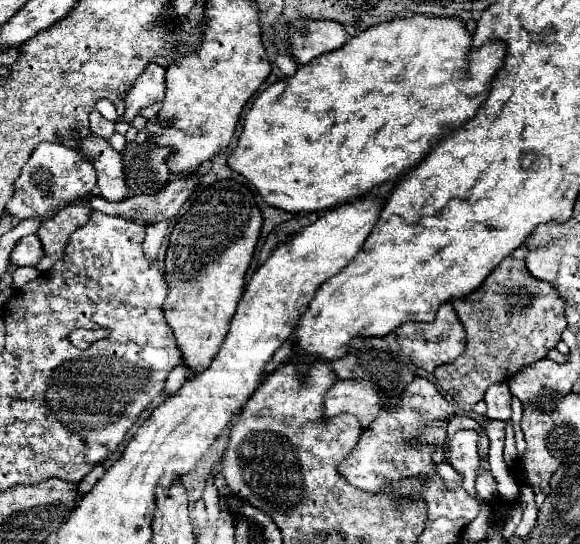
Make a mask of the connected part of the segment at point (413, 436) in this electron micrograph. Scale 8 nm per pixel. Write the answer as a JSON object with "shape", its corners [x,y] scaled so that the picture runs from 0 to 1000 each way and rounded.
{"shape":[[[716,693],[678,748],[657,752],[643,781],[619,803],[616,825],[602,833],[602,840],[581,858],[581,866],[591,869],[591,877],[609,895],[629,899],[636,906],[650,906],[664,892],[695,884],[709,873],[747,873],[750,855],[743,833],[750,829],[750,822],[722,814],[722,792],[733,781],[771,785],[778,763],[781,744],[764,733],[764,726],[750,715],[750,708],[729,693]]]}

